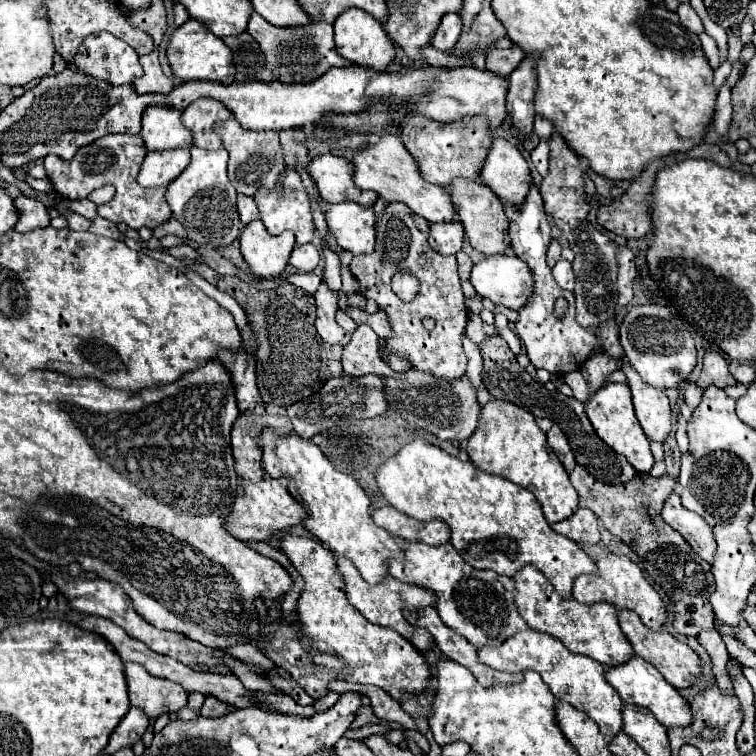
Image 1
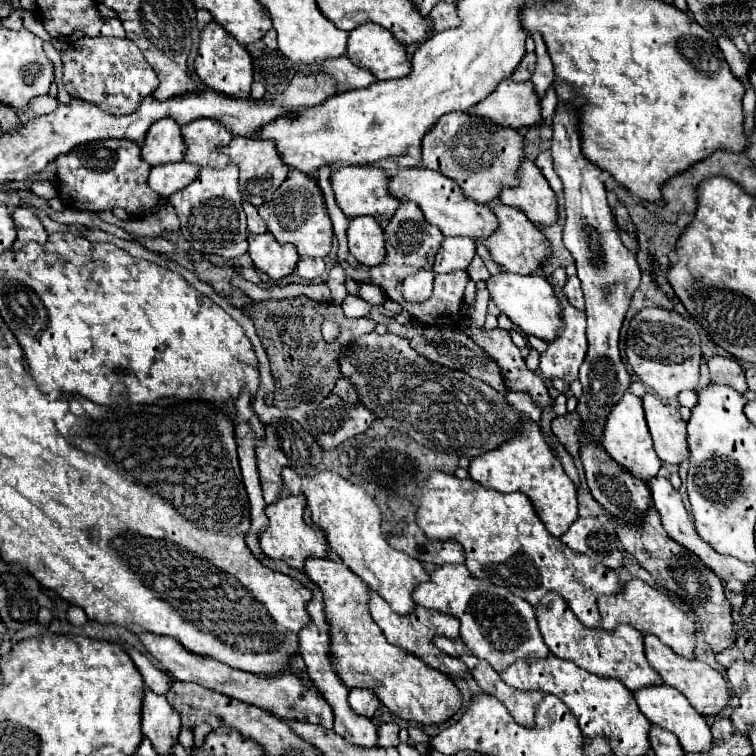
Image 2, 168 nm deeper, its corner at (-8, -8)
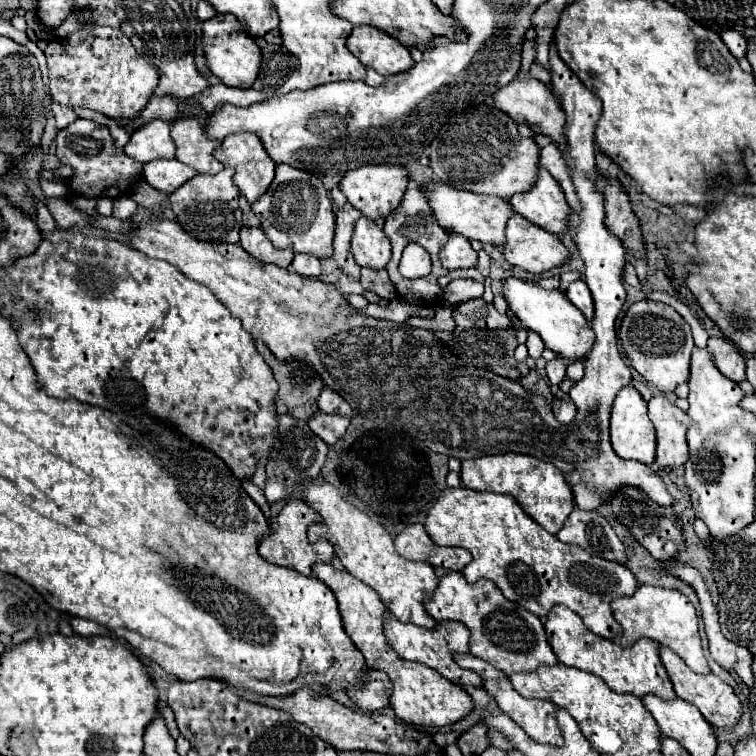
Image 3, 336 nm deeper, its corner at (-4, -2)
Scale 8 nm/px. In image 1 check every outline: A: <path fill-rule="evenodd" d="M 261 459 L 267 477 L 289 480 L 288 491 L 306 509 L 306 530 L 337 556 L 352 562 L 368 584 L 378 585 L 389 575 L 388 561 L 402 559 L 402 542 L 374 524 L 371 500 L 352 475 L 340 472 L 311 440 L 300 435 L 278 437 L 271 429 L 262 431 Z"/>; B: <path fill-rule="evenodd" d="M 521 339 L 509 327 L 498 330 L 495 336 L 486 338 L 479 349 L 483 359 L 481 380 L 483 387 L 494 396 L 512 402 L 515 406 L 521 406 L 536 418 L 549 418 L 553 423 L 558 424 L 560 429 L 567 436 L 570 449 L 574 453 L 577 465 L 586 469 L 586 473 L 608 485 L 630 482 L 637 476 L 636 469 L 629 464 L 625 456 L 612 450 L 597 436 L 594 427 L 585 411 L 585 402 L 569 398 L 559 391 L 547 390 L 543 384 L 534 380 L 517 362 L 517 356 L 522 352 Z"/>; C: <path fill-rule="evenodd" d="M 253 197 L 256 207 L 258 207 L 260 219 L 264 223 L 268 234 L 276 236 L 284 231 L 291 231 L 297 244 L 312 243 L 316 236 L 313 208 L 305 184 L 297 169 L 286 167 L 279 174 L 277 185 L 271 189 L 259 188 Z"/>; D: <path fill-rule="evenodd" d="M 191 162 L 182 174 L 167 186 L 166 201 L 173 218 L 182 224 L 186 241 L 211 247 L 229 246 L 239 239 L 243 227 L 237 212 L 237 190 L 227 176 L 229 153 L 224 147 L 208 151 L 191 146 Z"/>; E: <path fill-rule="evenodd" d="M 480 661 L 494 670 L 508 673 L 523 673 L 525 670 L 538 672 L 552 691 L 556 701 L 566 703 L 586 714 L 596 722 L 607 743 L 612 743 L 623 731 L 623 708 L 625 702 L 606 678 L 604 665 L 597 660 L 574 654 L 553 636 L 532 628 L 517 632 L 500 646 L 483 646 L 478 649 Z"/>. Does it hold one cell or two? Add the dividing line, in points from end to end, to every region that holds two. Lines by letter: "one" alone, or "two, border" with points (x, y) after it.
A: one
B: two, border (497, 332), (507, 344), (516, 356)
C: one
D: one
E: one

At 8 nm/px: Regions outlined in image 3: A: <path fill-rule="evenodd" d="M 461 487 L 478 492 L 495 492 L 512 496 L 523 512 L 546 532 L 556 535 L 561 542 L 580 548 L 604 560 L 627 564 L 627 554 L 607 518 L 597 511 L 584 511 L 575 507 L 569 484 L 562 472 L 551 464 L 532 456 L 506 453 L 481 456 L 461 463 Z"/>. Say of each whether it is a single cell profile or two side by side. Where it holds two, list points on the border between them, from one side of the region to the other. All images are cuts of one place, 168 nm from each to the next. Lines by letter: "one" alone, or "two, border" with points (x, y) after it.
A: two, border (574, 506), (561, 527), (554, 534)

